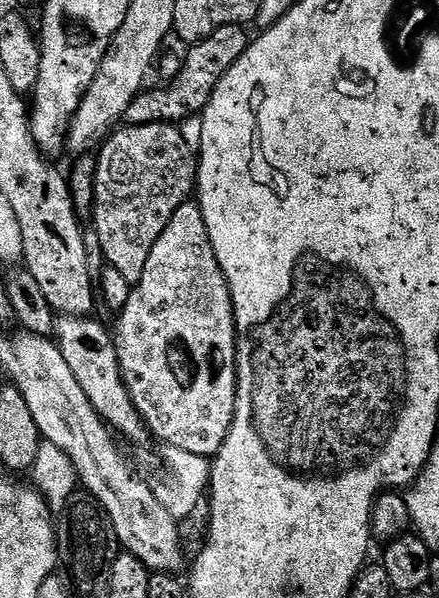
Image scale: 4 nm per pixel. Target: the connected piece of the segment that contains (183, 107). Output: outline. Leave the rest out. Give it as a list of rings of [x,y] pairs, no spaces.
[[[225,26],[212,32],[212,36],[208,36],[203,42],[191,45],[187,49],[190,51],[184,54],[180,72],[173,75],[167,81],[170,83],[160,87],[159,90],[143,89],[142,93],[136,96],[136,100],[132,100],[125,121],[132,126],[149,122],[181,124],[190,115],[201,115],[216,84],[220,84],[228,68],[232,68],[232,64],[236,64],[236,60],[240,60],[240,56],[244,56],[244,52],[250,46],[251,35],[246,35],[244,31],[242,26]]]

